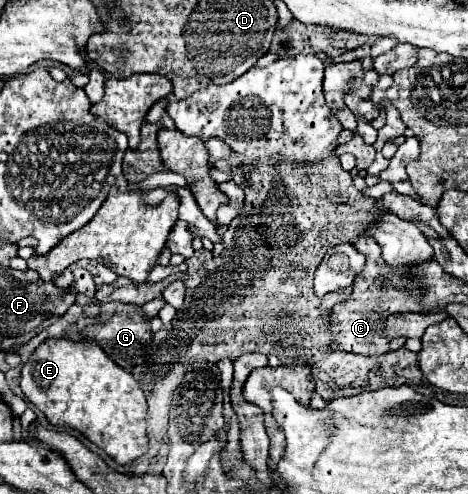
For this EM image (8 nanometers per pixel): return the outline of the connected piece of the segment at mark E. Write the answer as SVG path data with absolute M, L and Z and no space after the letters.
M46 338L32 354L30 354L30 360L22 364L22 376L20 376L20 388L24 392L24 396L38 406L38 410L42 410L46 414L46 418L50 420L52 426L68 426L68 428L74 428L78 432L82 432L90 442L94 442L98 448L102 448L108 456L112 456L118 464L126 464L126 462L134 462L136 458L140 458L146 450L148 450L148 438L146 438L146 398L144 398L144 392L140 390L140 384L138 380L122 366L118 366L100 346L98 342L94 340L80 340L80 342L74 342L70 338Z

